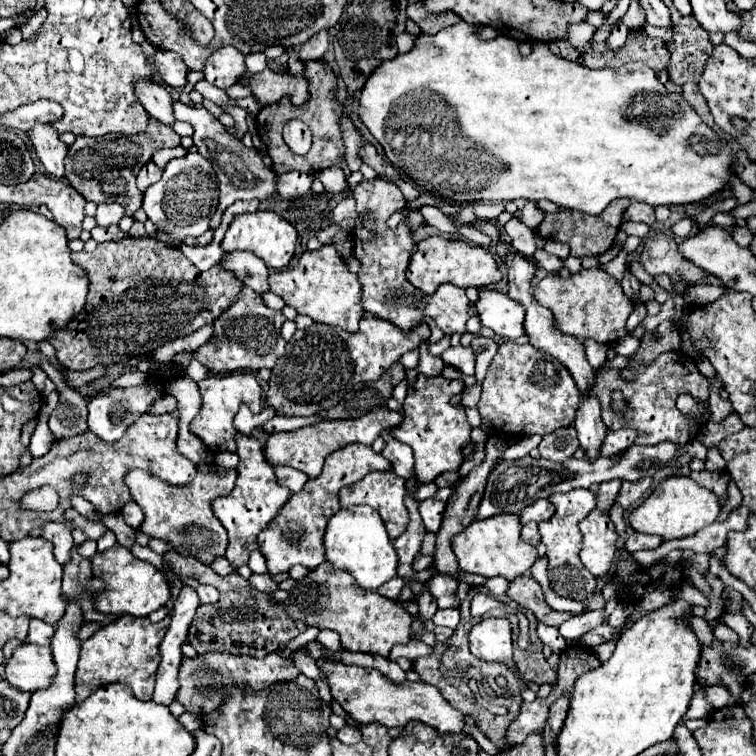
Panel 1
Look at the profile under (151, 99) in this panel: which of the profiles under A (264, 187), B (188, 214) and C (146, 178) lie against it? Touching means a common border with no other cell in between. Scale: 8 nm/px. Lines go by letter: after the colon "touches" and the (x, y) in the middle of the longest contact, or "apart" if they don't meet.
A: touches (173, 111)
B: apart
C: apart

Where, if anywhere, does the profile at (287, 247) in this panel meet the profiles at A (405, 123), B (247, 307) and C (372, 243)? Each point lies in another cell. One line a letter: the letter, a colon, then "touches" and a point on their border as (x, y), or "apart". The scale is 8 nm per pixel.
A: apart
B: apart
C: apart

